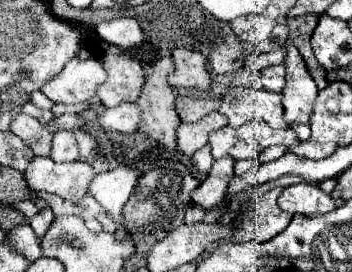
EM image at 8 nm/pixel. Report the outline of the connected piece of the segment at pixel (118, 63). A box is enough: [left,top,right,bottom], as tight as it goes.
[97,50,145,108]

